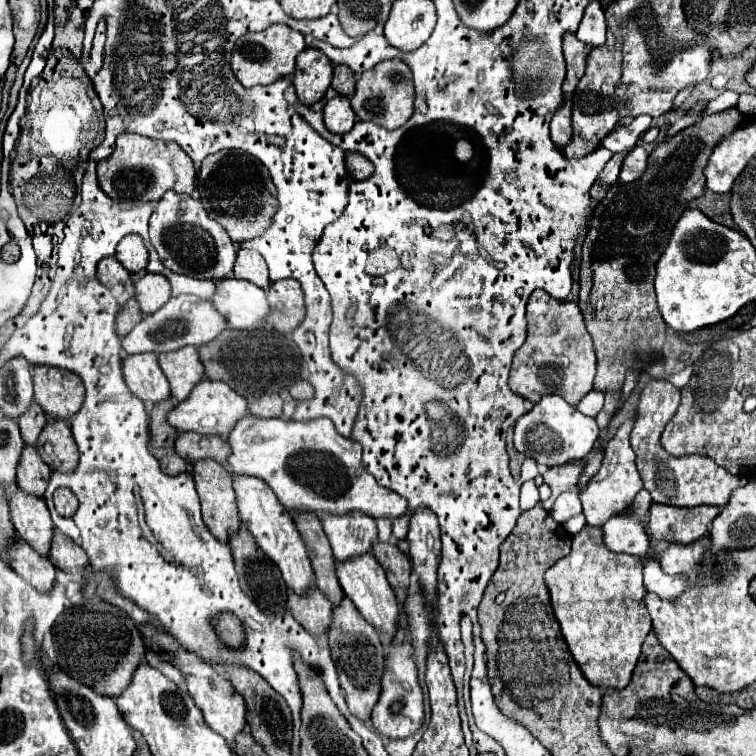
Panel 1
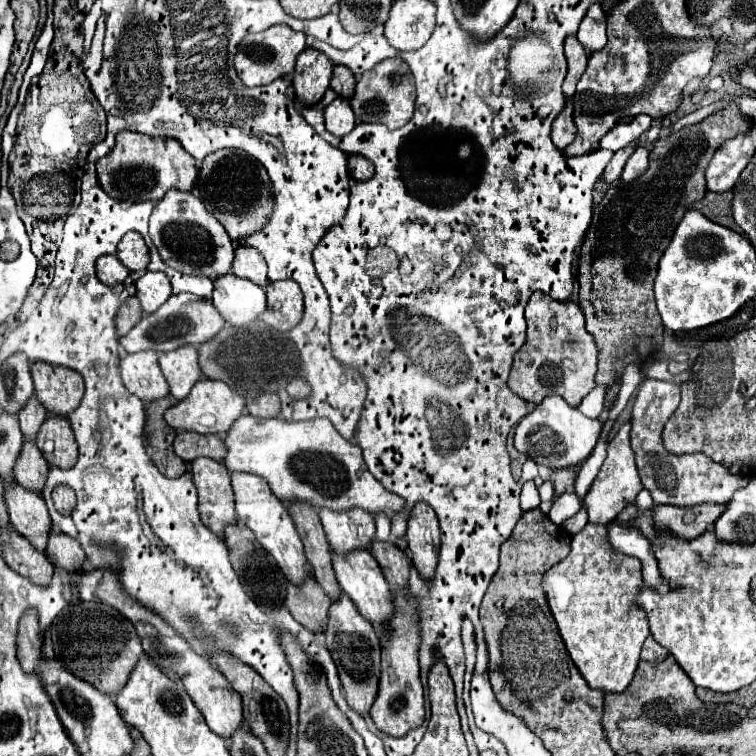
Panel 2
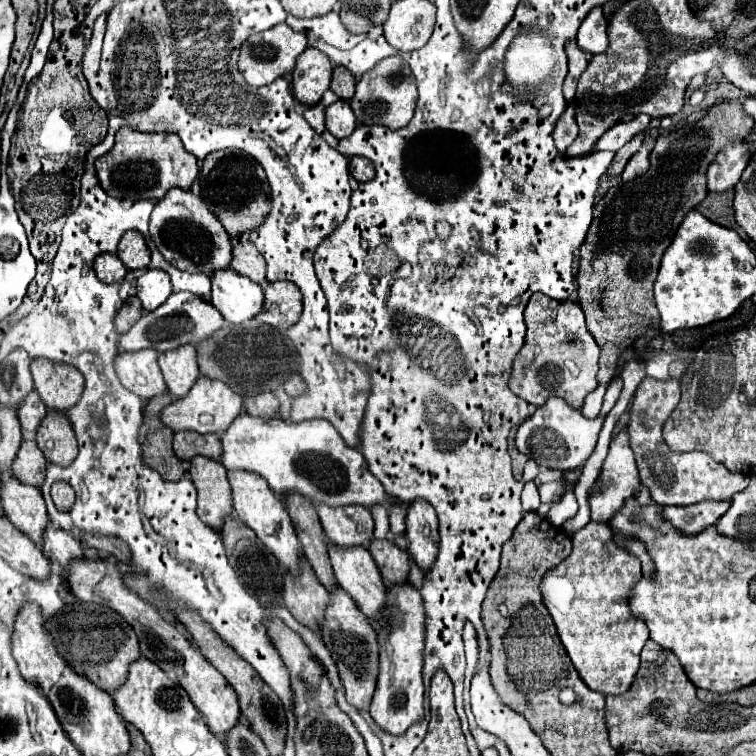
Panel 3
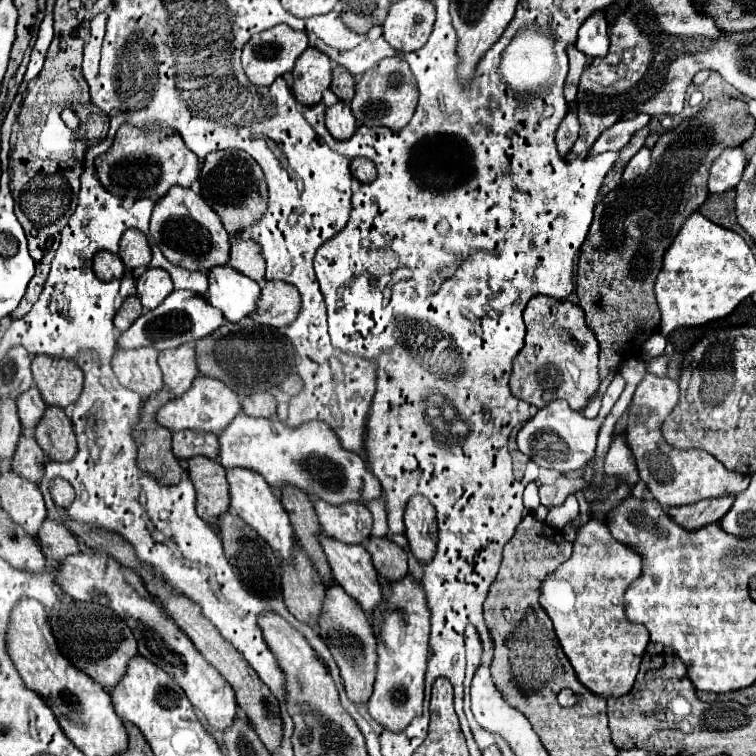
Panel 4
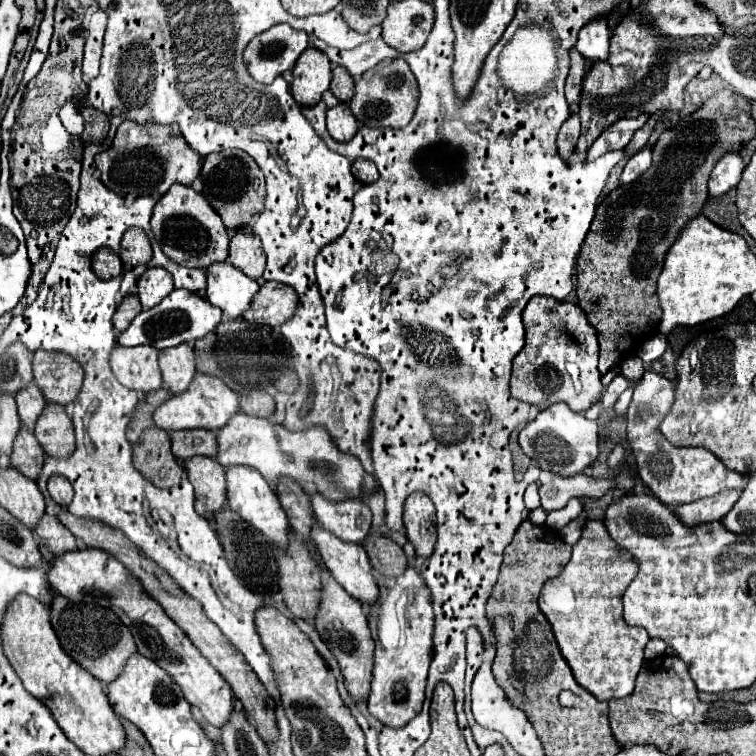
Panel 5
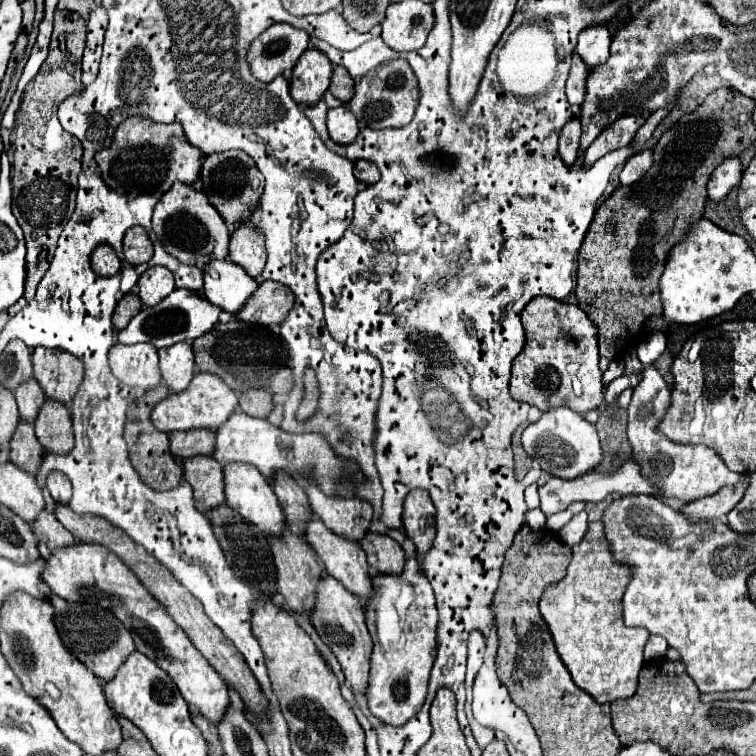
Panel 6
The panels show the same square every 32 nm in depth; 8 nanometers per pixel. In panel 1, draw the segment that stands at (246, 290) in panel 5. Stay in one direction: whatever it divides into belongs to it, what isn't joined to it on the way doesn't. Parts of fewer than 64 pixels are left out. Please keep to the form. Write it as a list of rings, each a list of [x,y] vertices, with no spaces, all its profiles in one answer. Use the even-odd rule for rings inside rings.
[[[222,278],[216,282],[216,310],[226,318],[230,328],[252,330],[264,322],[270,306],[266,292],[248,280]]]

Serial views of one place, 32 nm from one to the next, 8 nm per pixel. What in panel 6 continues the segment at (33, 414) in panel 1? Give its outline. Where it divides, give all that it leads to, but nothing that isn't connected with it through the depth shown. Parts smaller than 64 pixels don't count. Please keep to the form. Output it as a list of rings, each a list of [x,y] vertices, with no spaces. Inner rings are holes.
[[[28,378],[26,382],[22,382],[16,390],[14,390],[16,402],[18,402],[18,410],[20,410],[20,418],[34,422],[40,406],[44,404],[46,396],[44,390],[38,386],[38,382],[32,378]]]

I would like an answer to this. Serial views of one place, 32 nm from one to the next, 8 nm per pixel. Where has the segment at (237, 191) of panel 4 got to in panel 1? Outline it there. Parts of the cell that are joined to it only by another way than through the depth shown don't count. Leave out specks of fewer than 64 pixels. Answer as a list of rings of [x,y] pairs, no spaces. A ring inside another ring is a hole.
[[[220,150],[204,158],[196,188],[202,206],[228,232],[232,242],[244,242],[260,236],[272,222],[276,210],[276,188],[266,166],[242,150]]]

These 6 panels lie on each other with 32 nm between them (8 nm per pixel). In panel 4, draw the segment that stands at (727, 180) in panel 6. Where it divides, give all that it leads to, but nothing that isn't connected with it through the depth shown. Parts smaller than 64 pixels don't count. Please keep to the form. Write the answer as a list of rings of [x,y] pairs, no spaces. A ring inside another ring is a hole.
[[[742,148],[724,150],[710,170],[710,178],[708,178],[710,194],[722,194],[734,188],[742,178],[744,166],[746,166],[746,156]]]

